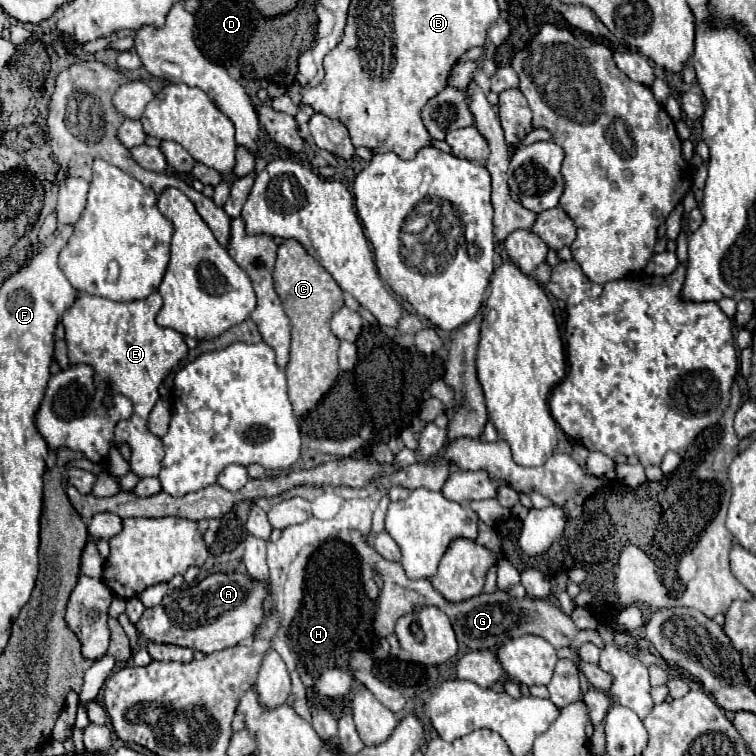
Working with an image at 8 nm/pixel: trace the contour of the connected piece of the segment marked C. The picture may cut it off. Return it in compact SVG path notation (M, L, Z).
M282 240L274 268L274 288L292 322L292 348L286 365L288 396L294 414L301 419L332 388L340 374L338 348L340 340L330 330L332 316L344 306L344 292L324 270L324 266L306 252L298 240Z

